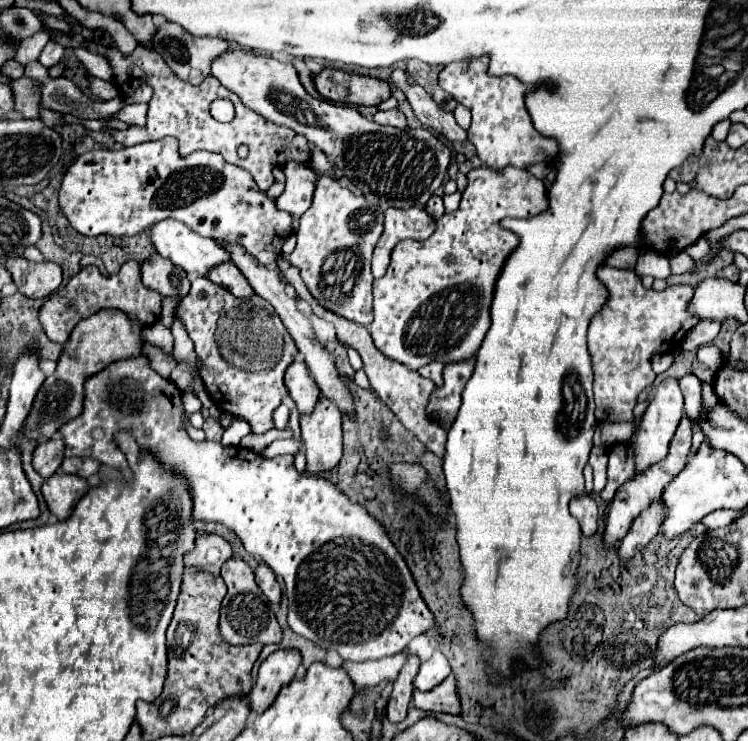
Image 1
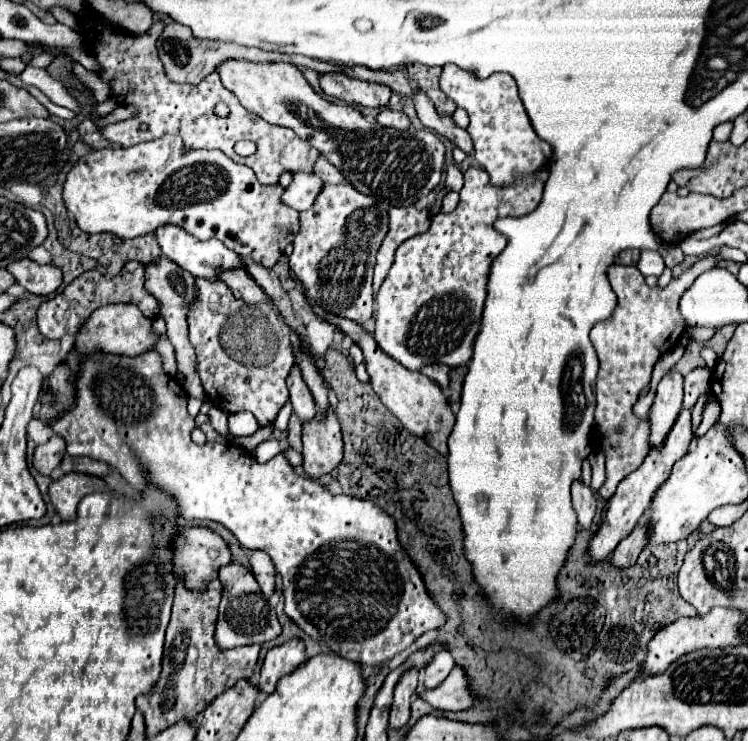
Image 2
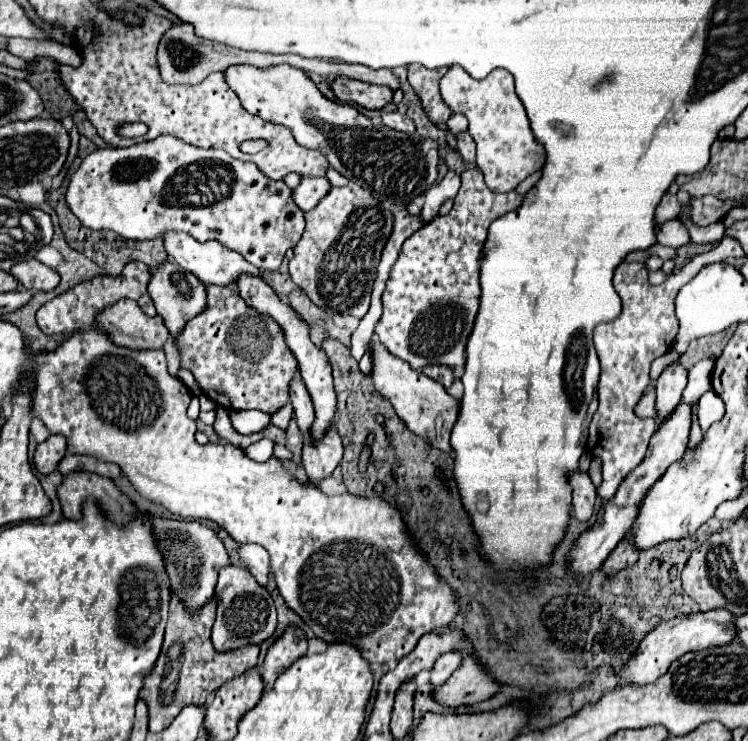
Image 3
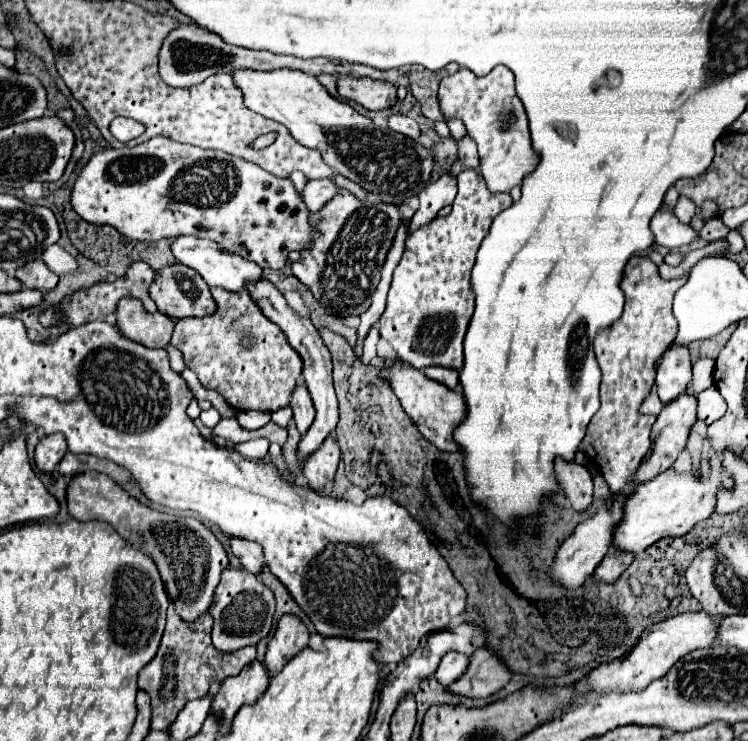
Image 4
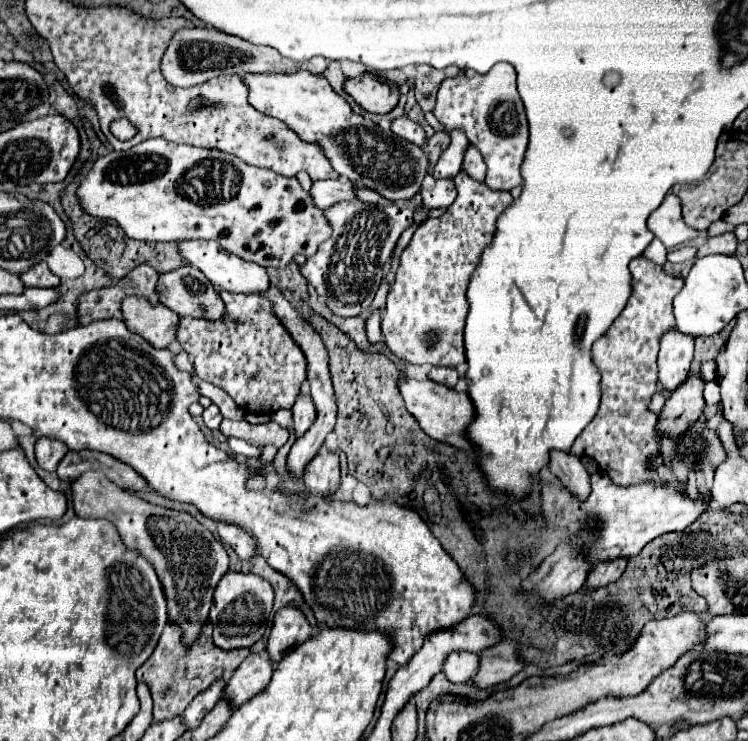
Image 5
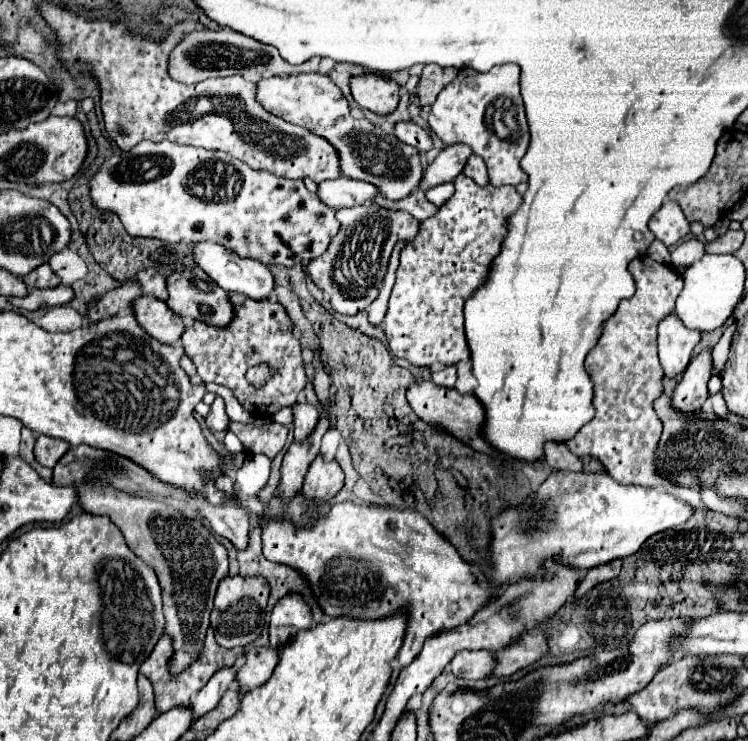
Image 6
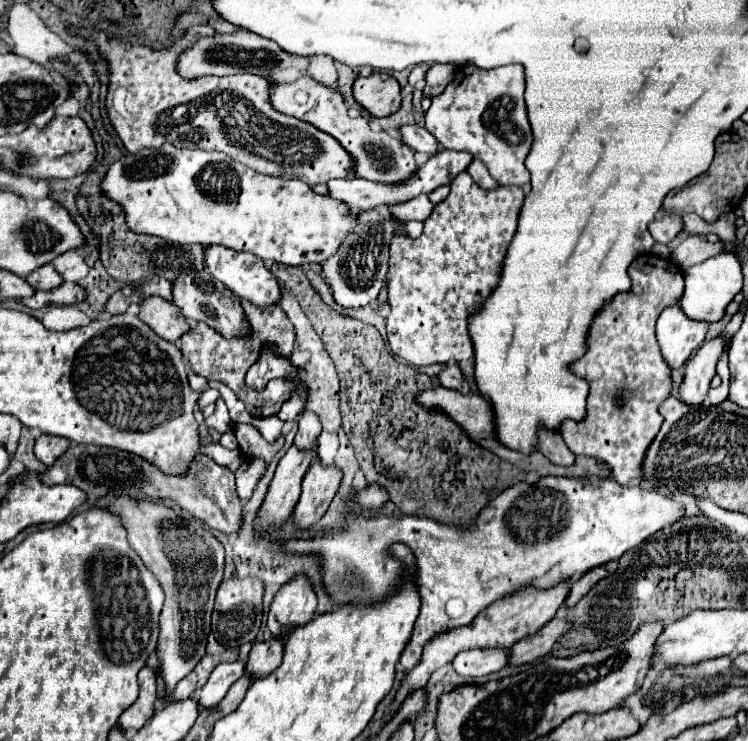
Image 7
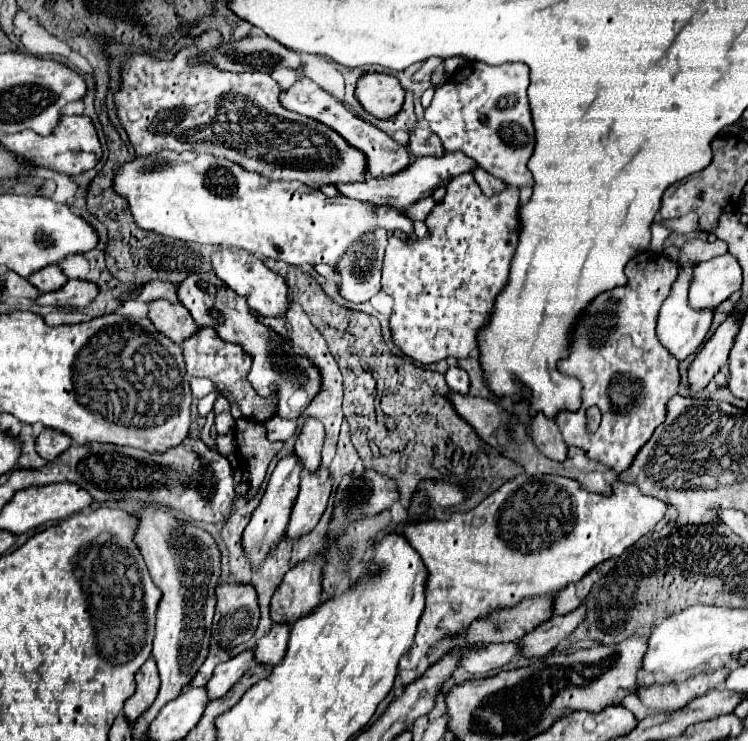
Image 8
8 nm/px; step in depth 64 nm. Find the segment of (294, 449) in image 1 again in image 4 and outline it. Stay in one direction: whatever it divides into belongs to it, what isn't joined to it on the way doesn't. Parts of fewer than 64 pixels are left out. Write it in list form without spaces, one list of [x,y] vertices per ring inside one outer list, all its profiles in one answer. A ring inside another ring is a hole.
[[[250,440],[250,442],[244,442],[244,444],[236,444],[236,450],[244,456],[244,458],[250,458],[250,460],[260,460],[268,454],[268,448],[270,448],[270,442],[268,440]]]

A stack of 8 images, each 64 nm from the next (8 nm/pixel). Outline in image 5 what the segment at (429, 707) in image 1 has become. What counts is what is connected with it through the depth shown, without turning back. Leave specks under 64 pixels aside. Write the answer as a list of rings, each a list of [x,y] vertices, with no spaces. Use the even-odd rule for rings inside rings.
[[[498,642],[480,652],[480,668],[476,676],[468,680],[468,684],[478,690],[486,690],[490,686],[508,682],[522,668],[524,662],[516,660],[516,646],[512,642]]]

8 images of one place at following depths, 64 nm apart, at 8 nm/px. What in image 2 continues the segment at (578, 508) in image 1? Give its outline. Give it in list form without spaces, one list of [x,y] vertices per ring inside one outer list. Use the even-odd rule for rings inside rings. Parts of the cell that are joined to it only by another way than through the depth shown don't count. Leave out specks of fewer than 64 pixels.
[[[582,482],[572,484],[572,508],[578,516],[578,524],[586,530],[590,528],[592,520],[594,520],[594,512],[596,512],[596,498],[592,488],[584,486]]]

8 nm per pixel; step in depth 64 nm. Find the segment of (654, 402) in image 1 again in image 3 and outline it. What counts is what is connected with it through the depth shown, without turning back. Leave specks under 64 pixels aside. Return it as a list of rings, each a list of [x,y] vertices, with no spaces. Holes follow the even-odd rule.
[[[680,362],[668,366],[660,378],[656,380],[656,424],[662,424],[682,402],[682,390],[688,382],[688,372],[680,366]]]

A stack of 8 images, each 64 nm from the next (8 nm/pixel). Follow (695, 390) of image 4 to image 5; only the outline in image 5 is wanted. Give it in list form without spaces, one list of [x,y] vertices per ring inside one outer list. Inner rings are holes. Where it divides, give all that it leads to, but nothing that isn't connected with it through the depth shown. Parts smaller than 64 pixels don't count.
[[[714,360],[702,362],[702,364],[700,364],[700,370],[698,370],[698,376],[700,376],[704,382],[716,380],[716,362],[714,362]]]

